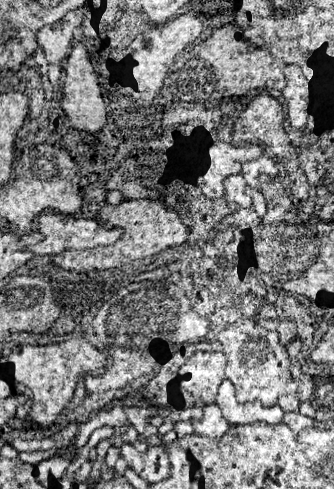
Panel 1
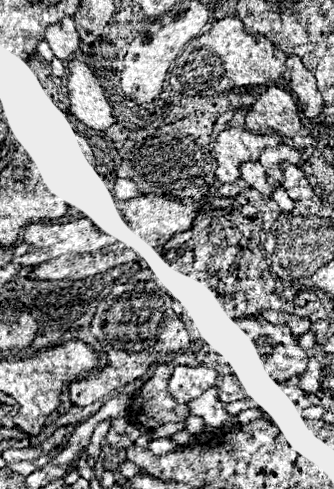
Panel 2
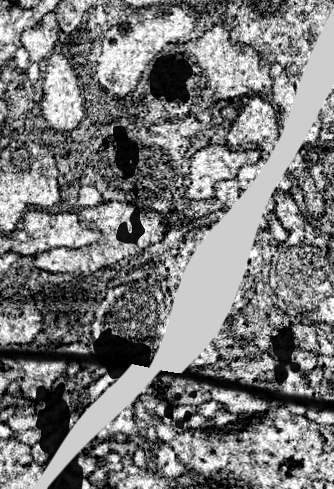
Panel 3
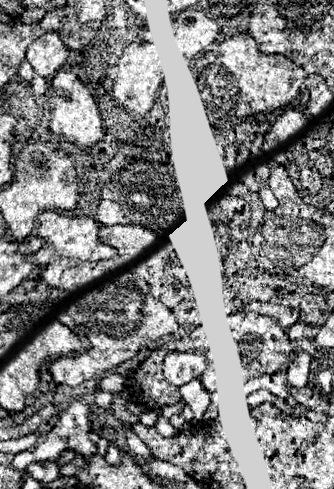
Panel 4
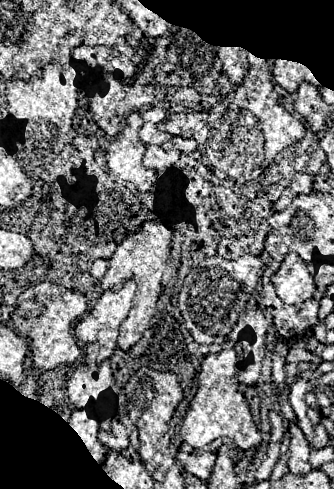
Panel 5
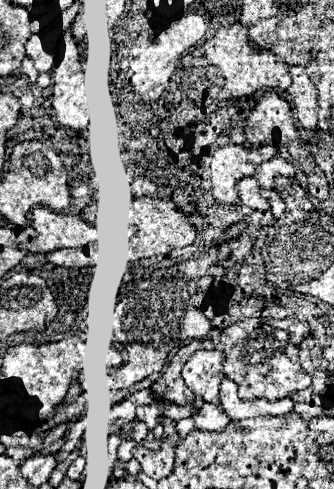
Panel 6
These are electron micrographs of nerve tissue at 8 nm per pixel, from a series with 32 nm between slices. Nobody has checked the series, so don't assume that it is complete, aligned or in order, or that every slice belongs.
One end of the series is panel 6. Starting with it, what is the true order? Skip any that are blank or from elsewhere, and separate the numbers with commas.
6, 1, 5, 3, 2, 4

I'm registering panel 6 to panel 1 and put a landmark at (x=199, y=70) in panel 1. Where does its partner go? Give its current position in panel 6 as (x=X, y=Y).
(x=206, y=70)

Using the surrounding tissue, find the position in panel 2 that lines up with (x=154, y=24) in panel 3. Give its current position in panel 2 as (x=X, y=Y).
(x=172, y=28)

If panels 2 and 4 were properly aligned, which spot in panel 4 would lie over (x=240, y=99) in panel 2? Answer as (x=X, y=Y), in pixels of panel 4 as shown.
(x=257, y=124)

